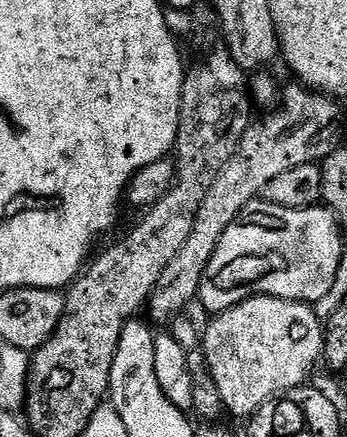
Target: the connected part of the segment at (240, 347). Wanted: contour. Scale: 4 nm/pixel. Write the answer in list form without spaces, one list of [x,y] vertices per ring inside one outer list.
[[[250,298],[233,308],[216,313],[201,334],[201,349],[216,381],[222,409],[239,418],[258,415],[268,402],[284,392],[304,385],[315,365],[323,358],[324,323],[306,302],[290,302],[280,298]]]

